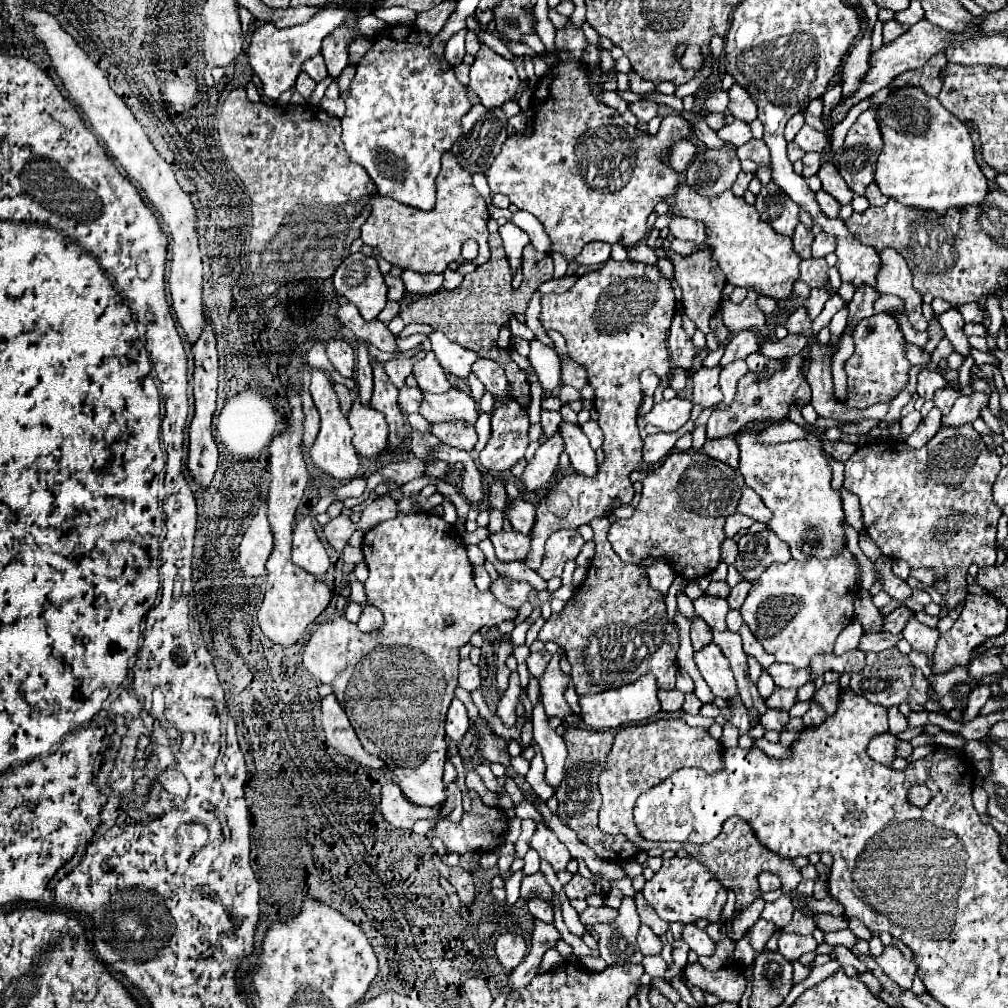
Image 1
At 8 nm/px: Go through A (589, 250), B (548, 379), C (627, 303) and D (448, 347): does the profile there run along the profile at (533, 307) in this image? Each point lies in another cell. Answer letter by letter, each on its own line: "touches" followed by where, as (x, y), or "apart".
A: apart
B: touches (545, 344)
C: touches (540, 314)
D: apart

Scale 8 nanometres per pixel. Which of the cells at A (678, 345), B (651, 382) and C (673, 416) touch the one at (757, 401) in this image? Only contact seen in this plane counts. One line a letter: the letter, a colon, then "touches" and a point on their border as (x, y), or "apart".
A: apart
B: apart
C: apart

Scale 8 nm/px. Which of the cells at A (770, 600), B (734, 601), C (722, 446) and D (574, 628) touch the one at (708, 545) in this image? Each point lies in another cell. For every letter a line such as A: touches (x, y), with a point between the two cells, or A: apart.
A: apart
B: apart
C: touches (719, 460)
D: touches (614, 551)

